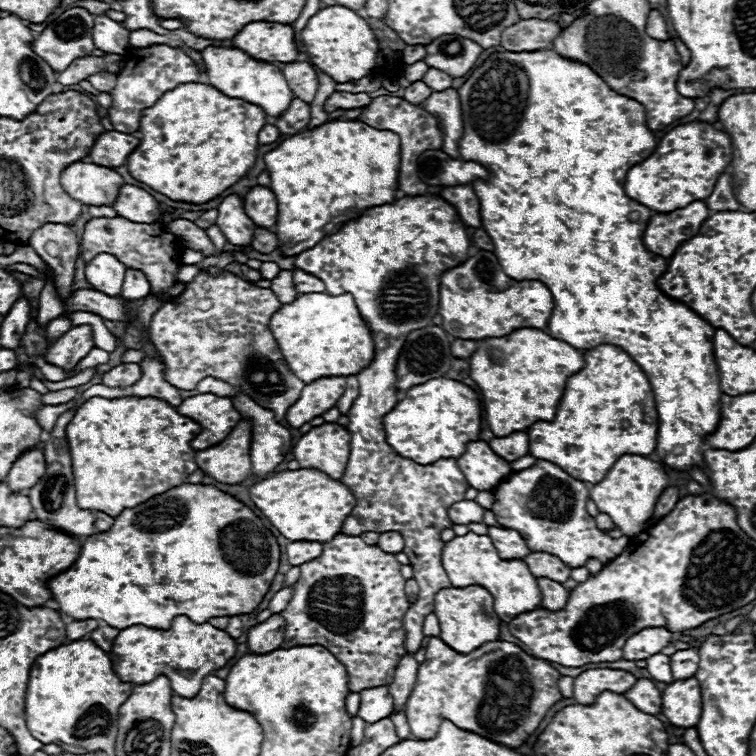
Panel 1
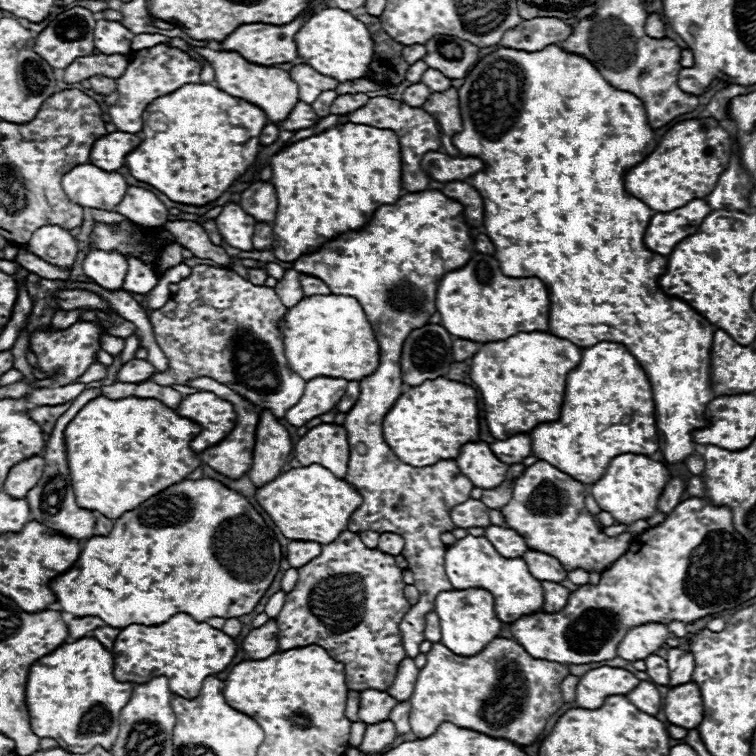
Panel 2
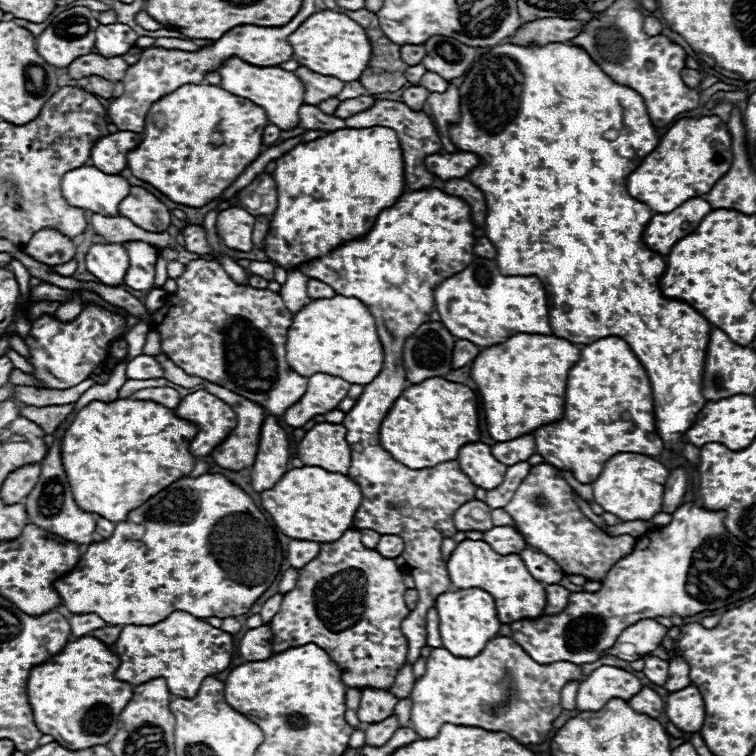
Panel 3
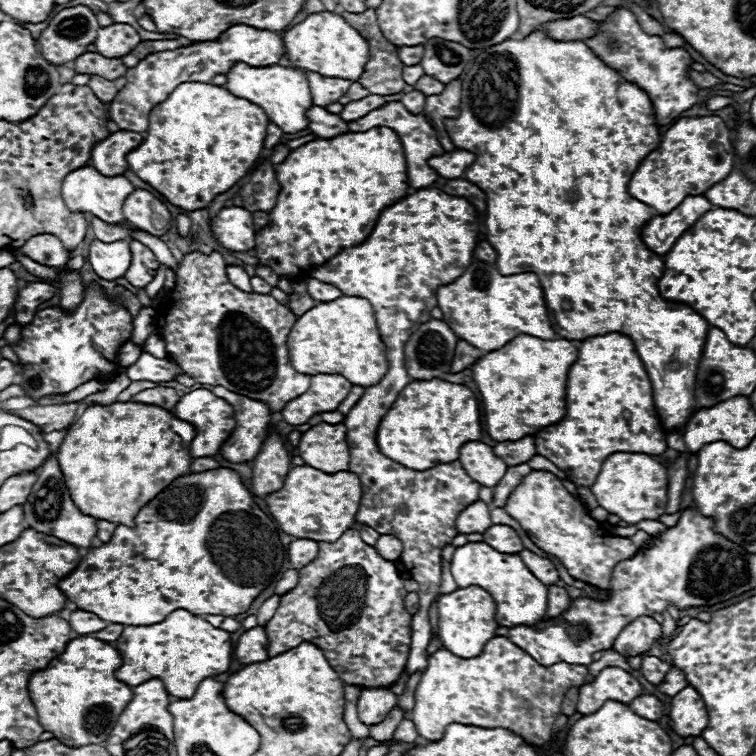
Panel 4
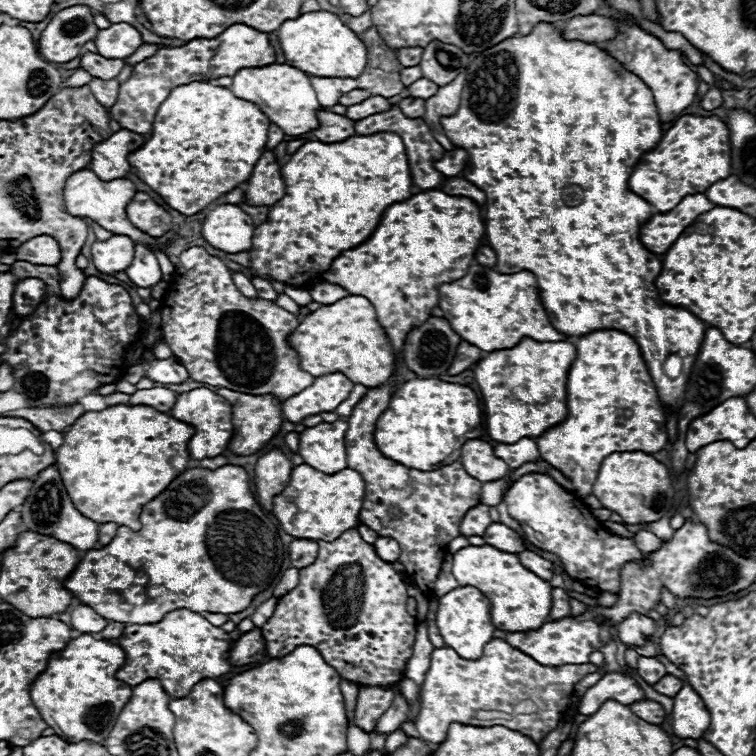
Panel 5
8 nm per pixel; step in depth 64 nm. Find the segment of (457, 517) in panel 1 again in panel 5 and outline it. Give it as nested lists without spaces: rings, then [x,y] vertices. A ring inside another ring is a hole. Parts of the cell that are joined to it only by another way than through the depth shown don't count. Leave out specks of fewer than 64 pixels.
[[[478,504],[474,508],[470,508],[464,518],[460,520],[460,534],[464,536],[482,536],[488,528],[488,524],[492,524],[490,514],[488,514],[488,506],[486,504]]]

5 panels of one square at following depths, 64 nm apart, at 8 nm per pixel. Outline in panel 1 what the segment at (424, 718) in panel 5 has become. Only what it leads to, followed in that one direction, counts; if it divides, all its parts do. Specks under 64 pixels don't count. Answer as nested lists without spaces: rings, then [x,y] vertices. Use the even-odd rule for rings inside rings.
[[[430,638],[426,646],[426,660],[420,664],[416,674],[416,684],[404,706],[404,714],[418,740],[428,740],[436,734],[442,720],[454,722],[458,728],[480,734],[492,742],[504,744],[508,748],[518,748],[526,738],[538,728],[548,708],[562,698],[558,690],[560,674],[548,666],[544,660],[528,656],[520,646],[504,640],[488,642],[470,654],[460,654],[444,644],[440,638]]]

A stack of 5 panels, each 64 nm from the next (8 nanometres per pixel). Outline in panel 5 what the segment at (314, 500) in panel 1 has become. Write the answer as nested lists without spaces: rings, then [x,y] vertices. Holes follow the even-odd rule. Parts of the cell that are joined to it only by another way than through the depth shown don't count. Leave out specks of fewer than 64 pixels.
[[[308,464],[294,466],[288,486],[274,496],[272,514],[282,530],[294,538],[332,542],[348,528],[358,526],[358,514],[364,502],[364,480],[356,470],[344,468],[336,474],[324,474]]]

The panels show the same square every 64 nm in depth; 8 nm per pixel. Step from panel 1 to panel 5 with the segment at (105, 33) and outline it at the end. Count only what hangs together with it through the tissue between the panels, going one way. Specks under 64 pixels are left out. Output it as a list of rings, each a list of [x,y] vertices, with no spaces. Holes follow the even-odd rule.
[[[112,24],[110,28],[98,30],[94,40],[100,56],[120,56],[122,60],[134,54],[134,50],[142,44],[140,32],[130,24]]]

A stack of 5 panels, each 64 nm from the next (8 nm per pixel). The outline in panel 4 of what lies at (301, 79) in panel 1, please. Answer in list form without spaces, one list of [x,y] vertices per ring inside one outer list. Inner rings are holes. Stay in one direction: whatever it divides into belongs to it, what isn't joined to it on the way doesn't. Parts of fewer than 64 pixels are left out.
[[[304,72],[310,92],[312,92],[312,104],[314,106],[326,106],[332,102],[338,102],[338,98],[350,88],[350,80],[342,80],[342,78],[326,78],[320,76],[316,72]]]

